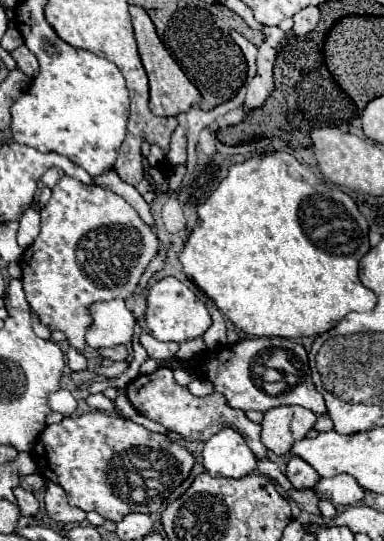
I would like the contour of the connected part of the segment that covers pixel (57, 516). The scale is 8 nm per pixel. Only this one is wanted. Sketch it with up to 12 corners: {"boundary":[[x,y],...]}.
{"boundary":[[47,483],[45,509],[51,519],[80,523],[86,512],[67,503],[57,483]]}

